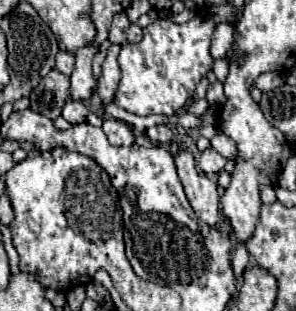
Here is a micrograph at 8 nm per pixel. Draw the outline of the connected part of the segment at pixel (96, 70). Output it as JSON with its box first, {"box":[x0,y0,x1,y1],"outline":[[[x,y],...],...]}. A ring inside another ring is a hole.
{"box":[92,39,111,81],"outline":[[[107,39],[105,40],[100,48],[97,54],[94,56],[92,61],[92,72],[94,75],[95,80],[97,81],[101,74],[101,66],[105,60],[106,52],[108,48],[111,46],[111,42]]]}

